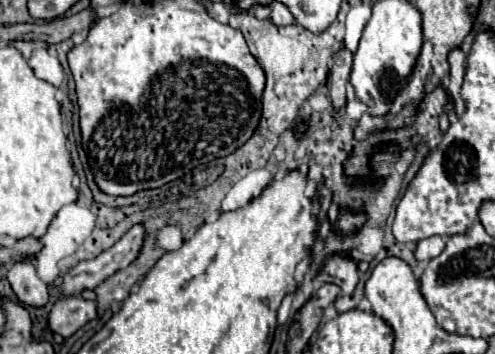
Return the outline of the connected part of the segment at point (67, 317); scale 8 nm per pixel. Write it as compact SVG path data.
M82 296L58 300L50 312L50 330L64 338L70 338L78 328L96 318L94 306L94 300L84 300Z

